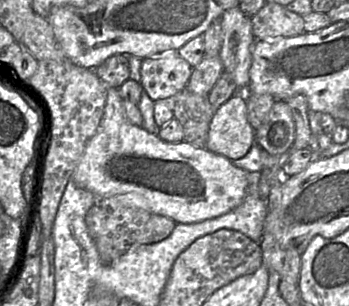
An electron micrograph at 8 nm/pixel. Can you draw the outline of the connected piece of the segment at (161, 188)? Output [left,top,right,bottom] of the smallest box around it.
[71,87,261,223]

